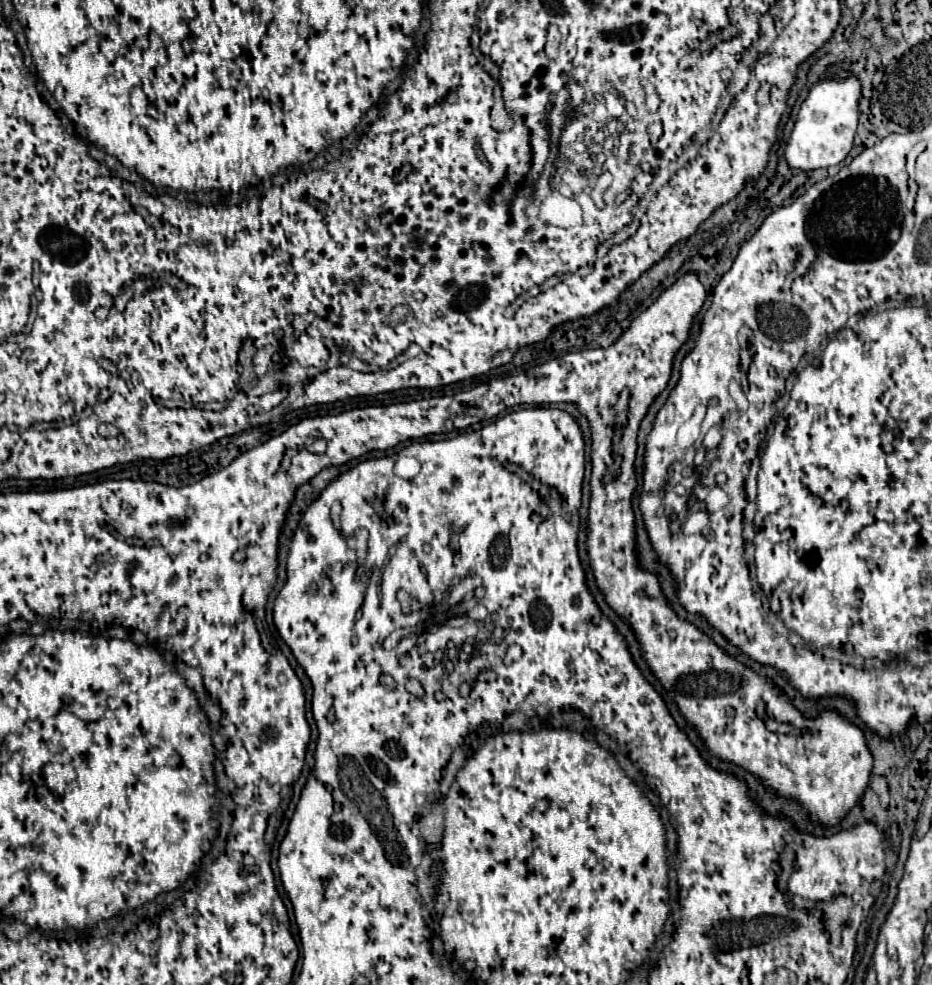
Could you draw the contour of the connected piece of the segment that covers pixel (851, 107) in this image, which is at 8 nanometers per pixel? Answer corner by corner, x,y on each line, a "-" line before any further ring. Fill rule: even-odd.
848,73
846,79
826,77
820,83
816,83
808,91
808,97
802,101
794,121
794,129
786,143
784,159
788,167
800,171
814,171
844,161
854,143
860,97
862,97
862,83
854,73

